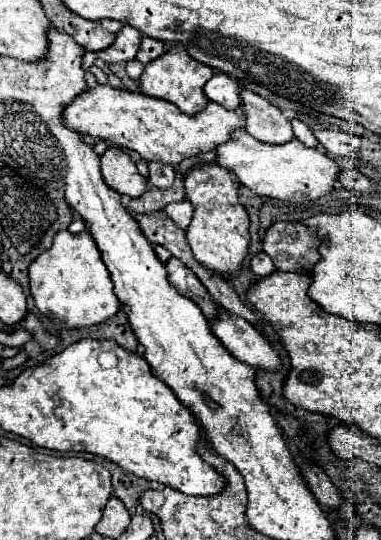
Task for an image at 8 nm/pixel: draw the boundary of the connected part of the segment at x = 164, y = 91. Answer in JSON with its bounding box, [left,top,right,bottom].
[141,44,213,114]

